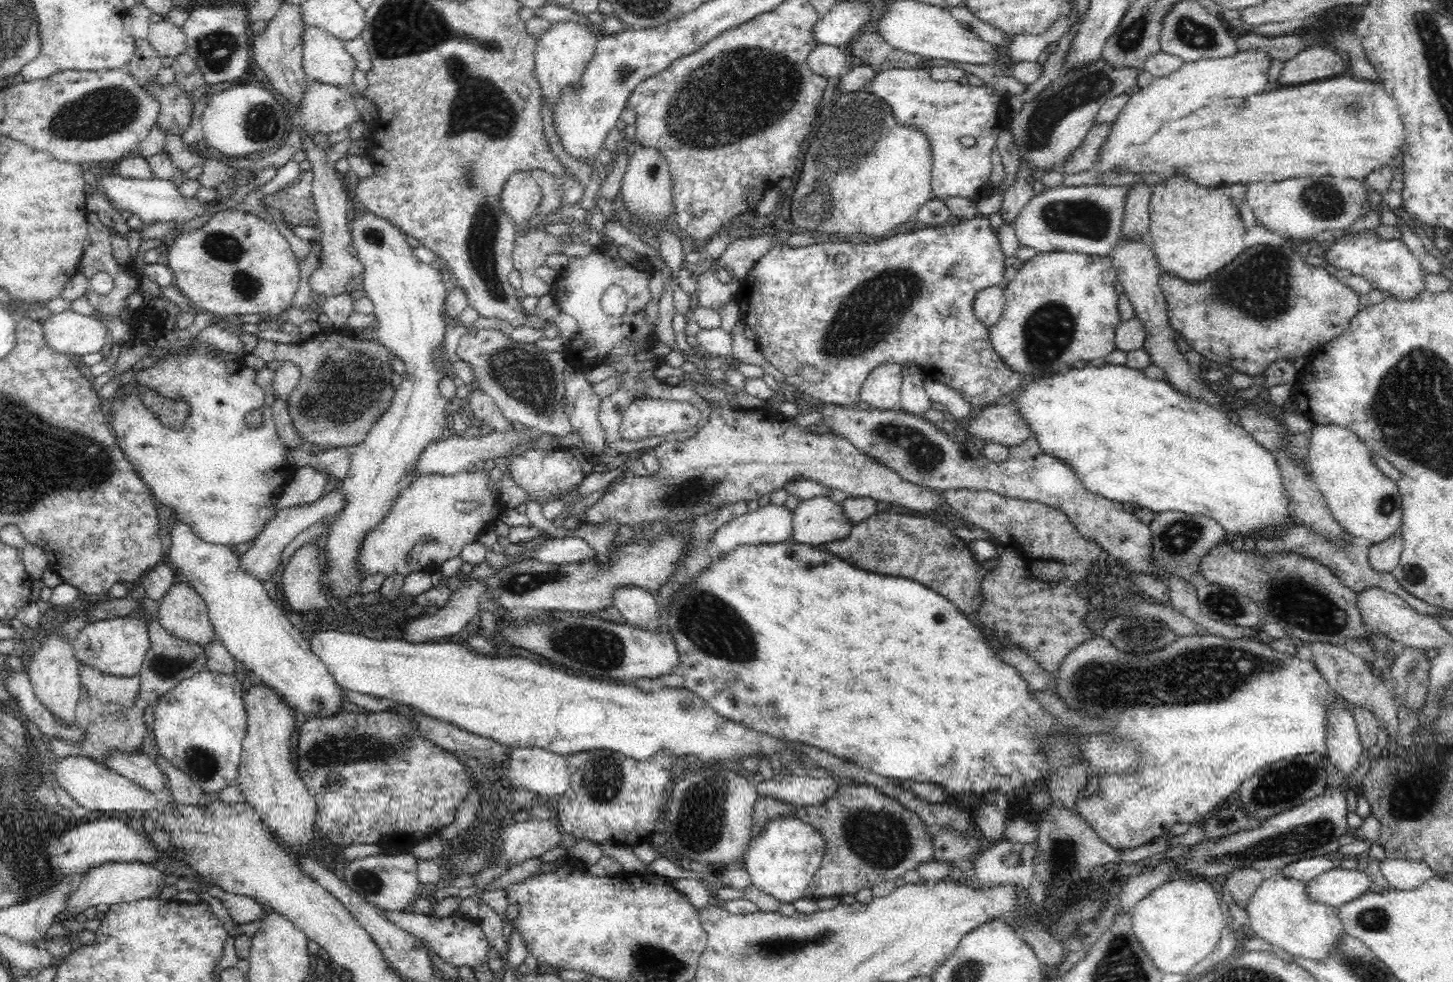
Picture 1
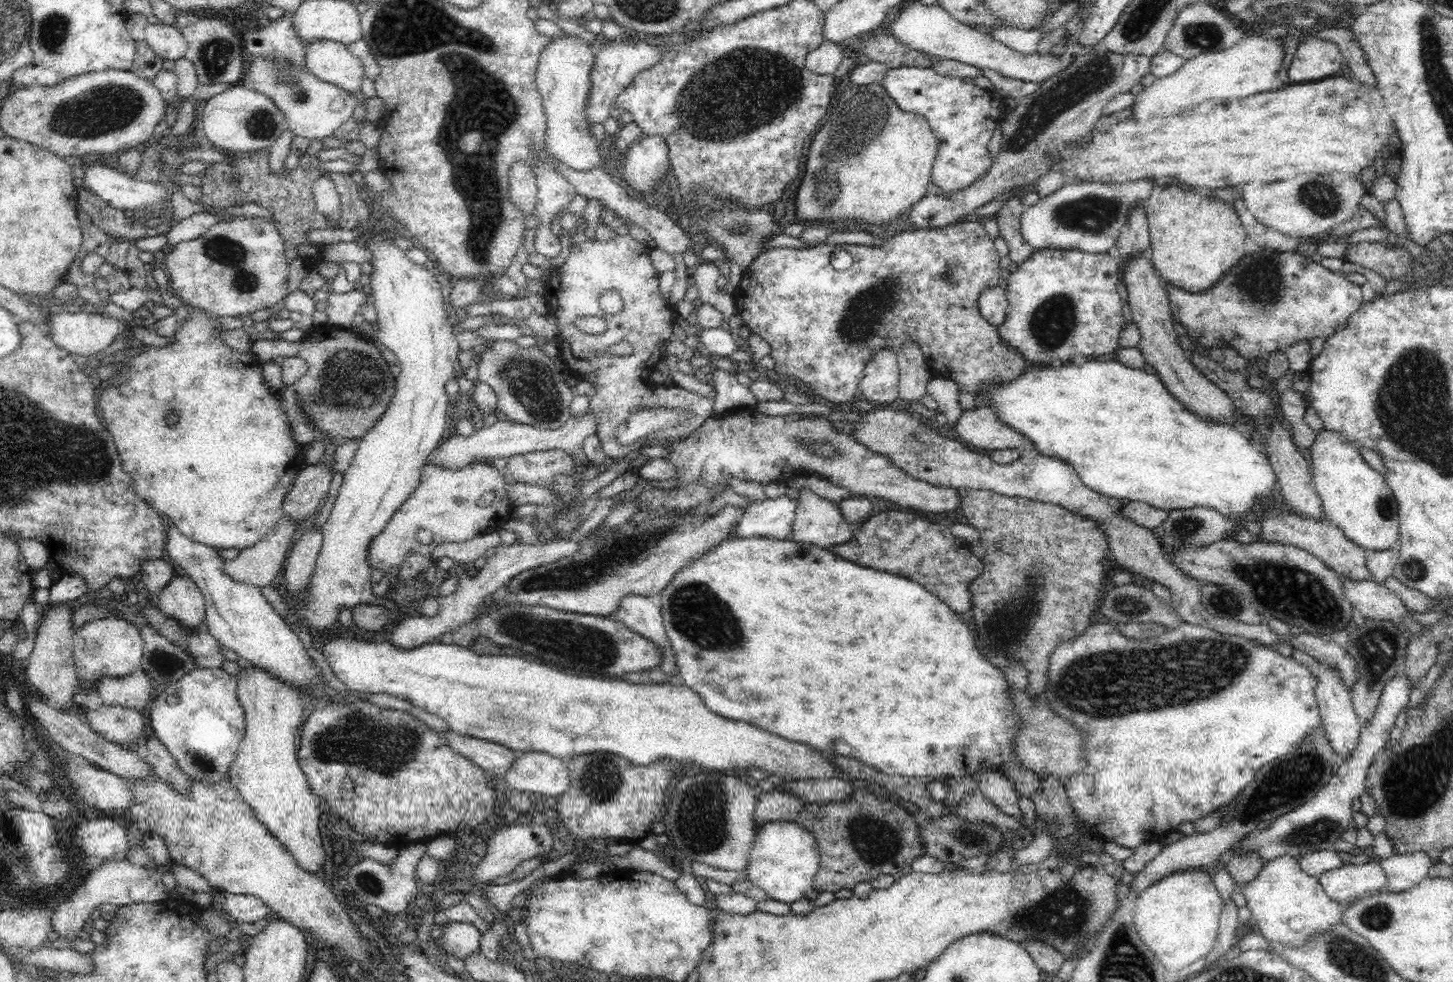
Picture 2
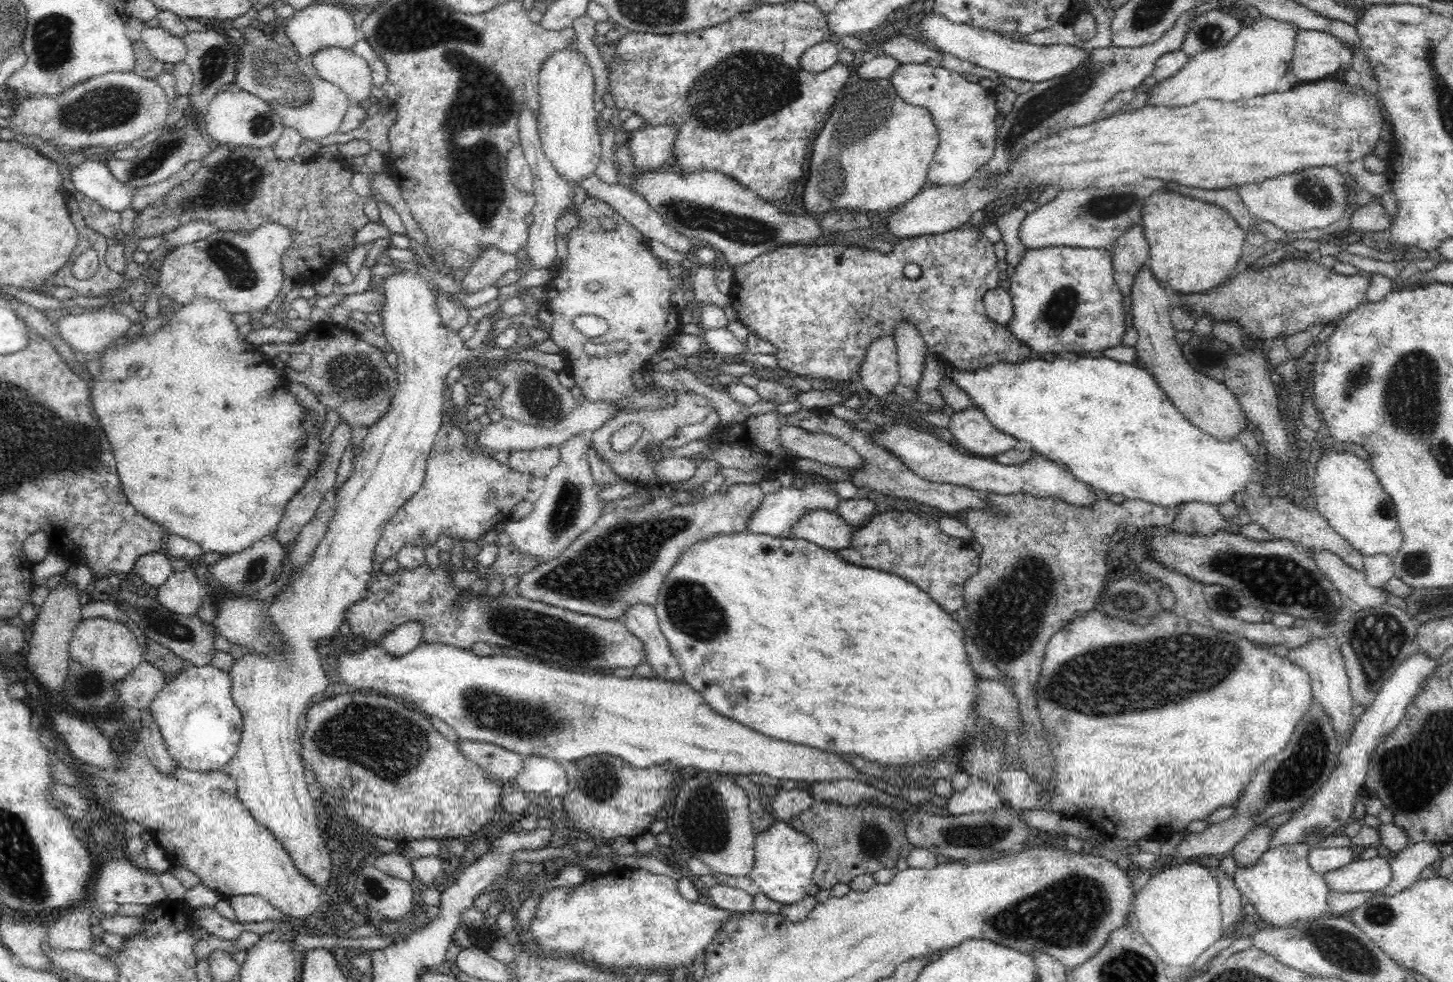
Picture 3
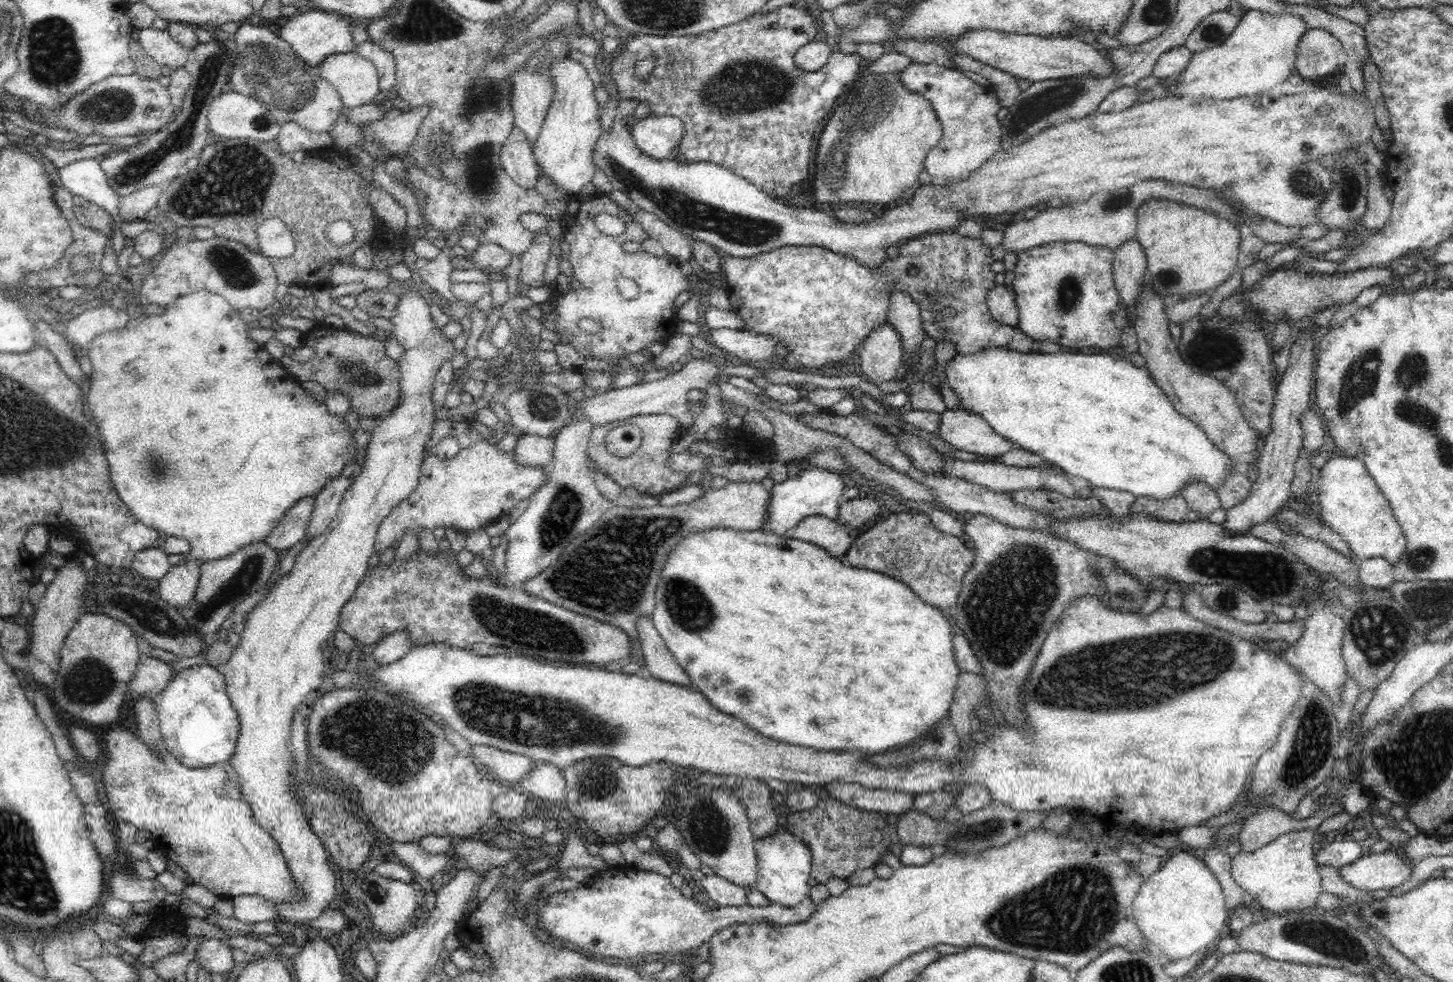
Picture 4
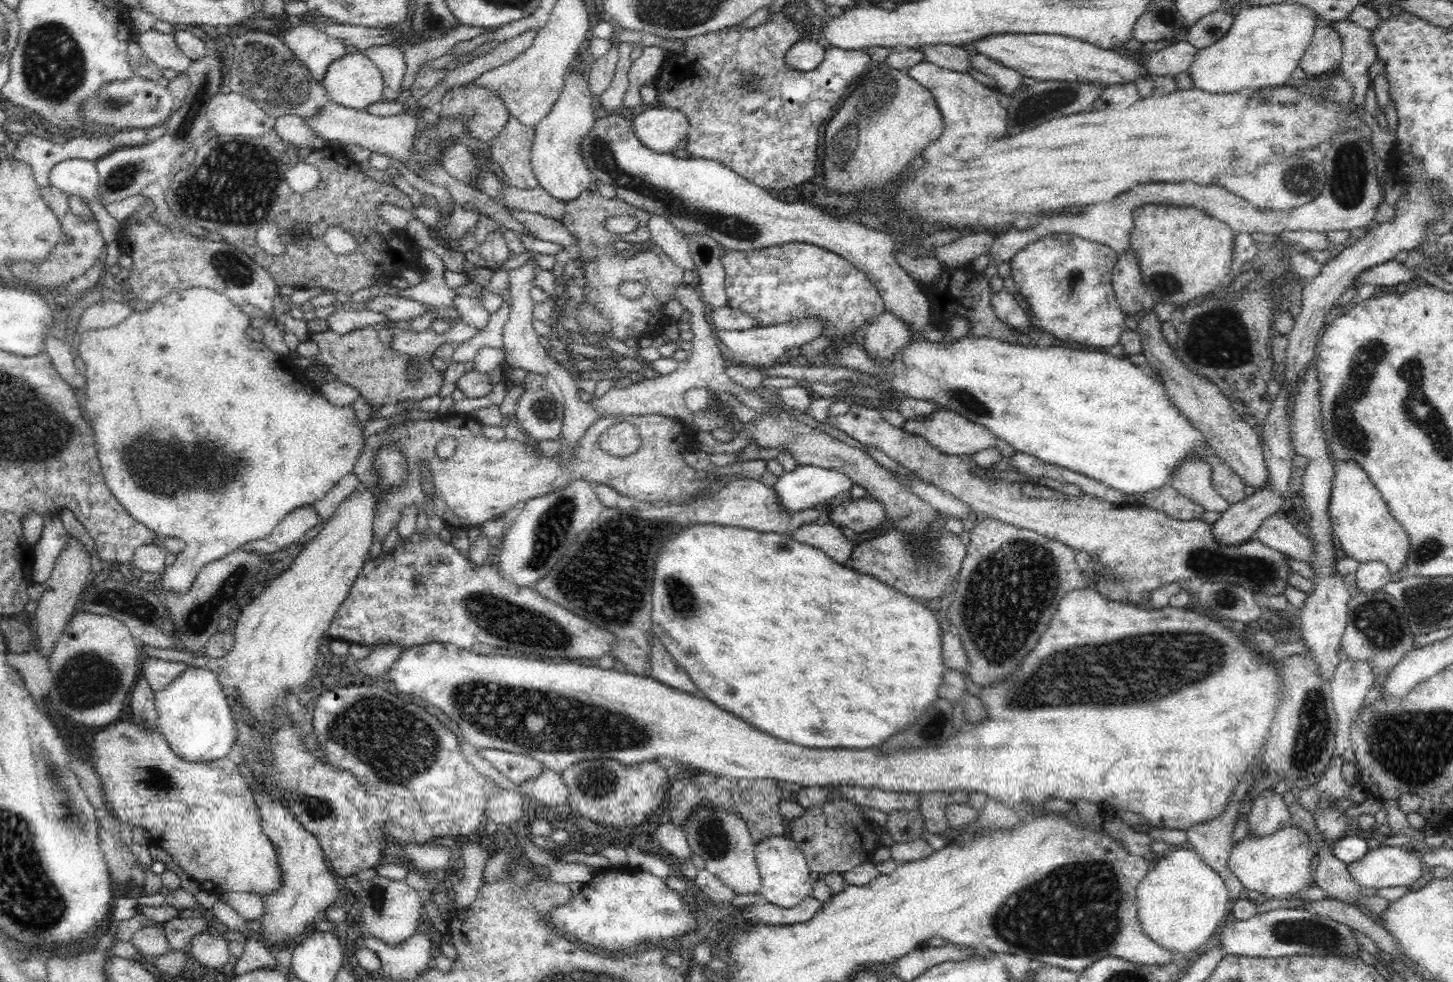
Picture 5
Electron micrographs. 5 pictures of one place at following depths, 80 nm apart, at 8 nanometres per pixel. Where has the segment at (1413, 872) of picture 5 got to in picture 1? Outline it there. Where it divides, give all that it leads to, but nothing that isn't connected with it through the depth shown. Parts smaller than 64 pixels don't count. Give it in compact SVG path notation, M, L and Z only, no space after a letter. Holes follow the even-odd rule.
M1335 868L1320 874L1304 884L1307 896L1315 904L1324 904L1338 910L1344 904L1364 895L1370 888L1365 871Z

